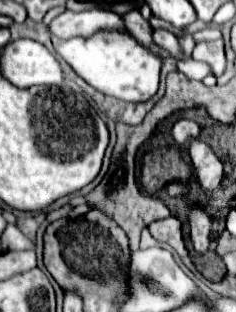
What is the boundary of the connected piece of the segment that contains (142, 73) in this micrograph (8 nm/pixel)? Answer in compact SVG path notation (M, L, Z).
M98 33L90 39L52 37L58 55L94 89L122 101L148 101L158 91L162 59L146 51L130 33Z

